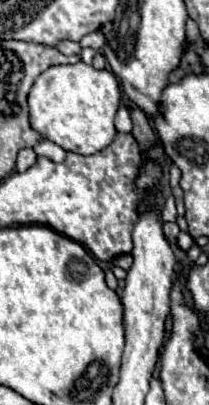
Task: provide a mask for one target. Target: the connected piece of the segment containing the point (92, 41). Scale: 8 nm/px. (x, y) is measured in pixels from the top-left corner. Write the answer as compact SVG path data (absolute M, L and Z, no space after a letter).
M91 32L91 34L83 36L83 40L81 40L79 44L81 44L81 48L93 48L93 50L101 50L101 48L103 48L103 42L105 42L103 32Z

